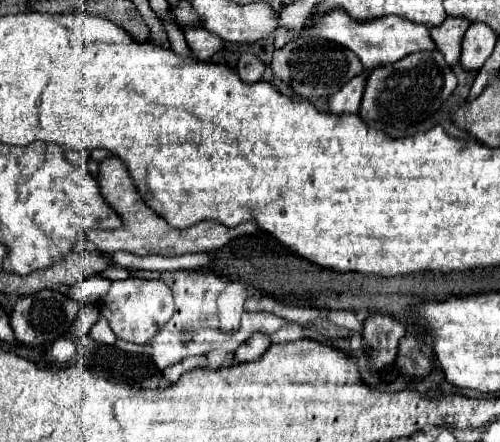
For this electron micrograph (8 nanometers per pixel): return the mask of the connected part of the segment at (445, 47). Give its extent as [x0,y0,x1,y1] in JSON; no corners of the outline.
[431,17,471,65]

